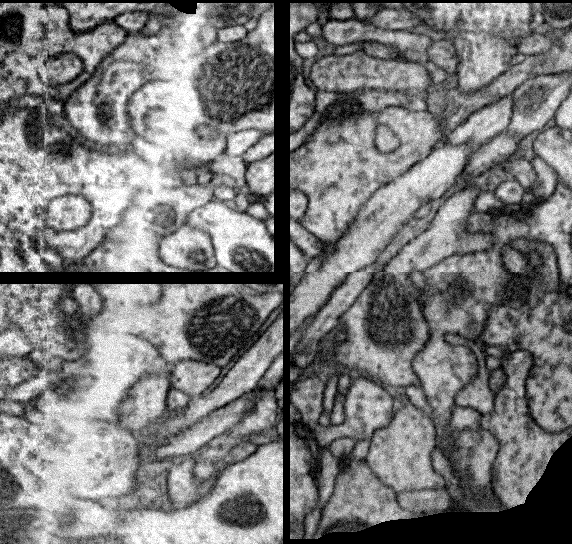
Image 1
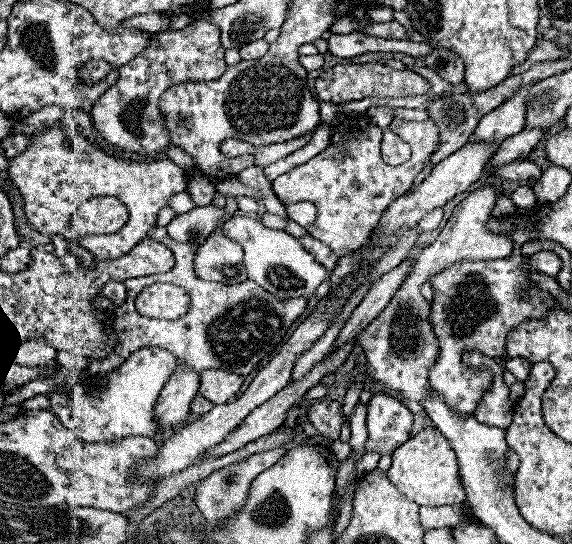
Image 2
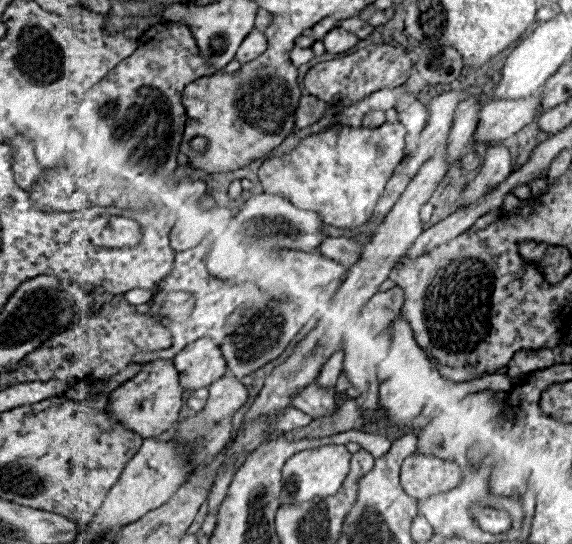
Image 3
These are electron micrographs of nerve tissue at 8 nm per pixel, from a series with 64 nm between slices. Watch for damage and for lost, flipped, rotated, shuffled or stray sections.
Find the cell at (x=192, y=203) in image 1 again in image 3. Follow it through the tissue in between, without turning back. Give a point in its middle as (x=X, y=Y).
(x=189, y=231)

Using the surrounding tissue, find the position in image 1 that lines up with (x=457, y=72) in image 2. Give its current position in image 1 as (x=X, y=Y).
(x=451, y=65)

